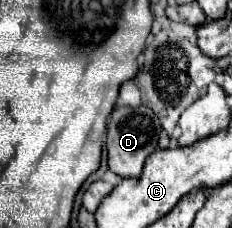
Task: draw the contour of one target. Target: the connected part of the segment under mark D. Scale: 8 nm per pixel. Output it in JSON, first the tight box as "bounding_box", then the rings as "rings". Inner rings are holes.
{"bounding_box":[107,106,161,178],"rings":[[[115,106],[109,122],[107,122],[107,164],[109,170],[119,174],[121,178],[133,178],[139,176],[143,170],[145,158],[157,150],[157,134],[161,130],[159,118],[153,114],[153,110],[145,106],[129,108],[129,106]]]}

